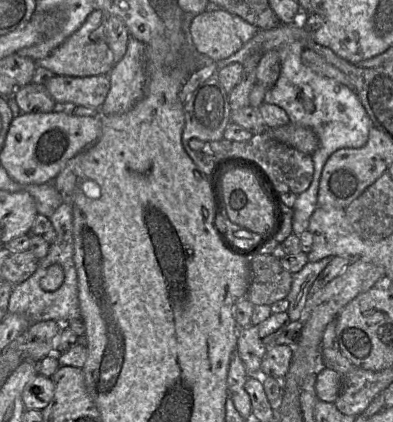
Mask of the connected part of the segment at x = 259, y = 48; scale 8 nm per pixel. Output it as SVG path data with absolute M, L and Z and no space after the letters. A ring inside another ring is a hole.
M234 16L235 30L238 37L244 43L243 47L229 57L229 64L233 62L242 63L245 59L254 53L264 54L271 50L277 51L280 58L281 72L276 83L270 88L266 94L265 101L267 103L275 104L286 111L289 116L290 122L293 124L305 126L311 128L319 138L319 147L312 154L312 160L314 163L314 174L312 182L309 188L300 193L297 197L297 200L293 206L293 223L292 231L296 235L302 234L305 230L308 229L310 218L313 212L316 210L318 205L318 192L320 178L324 165L326 164L329 157L337 150L341 148L361 148L363 147L369 137L369 131L374 126L372 120L370 119L366 109L364 108L359 96L357 93L347 87L346 85L331 79L325 76L319 75L314 72L309 67L303 65L301 61L301 53L303 50L303 44L297 42L293 35L294 26L297 26L297 23L292 24L281 24L276 28L270 30L259 30L257 27L251 25L240 17ZM317 94L317 96L312 97L311 107L307 107L307 104L304 104L304 95L312 97L312 95Z

